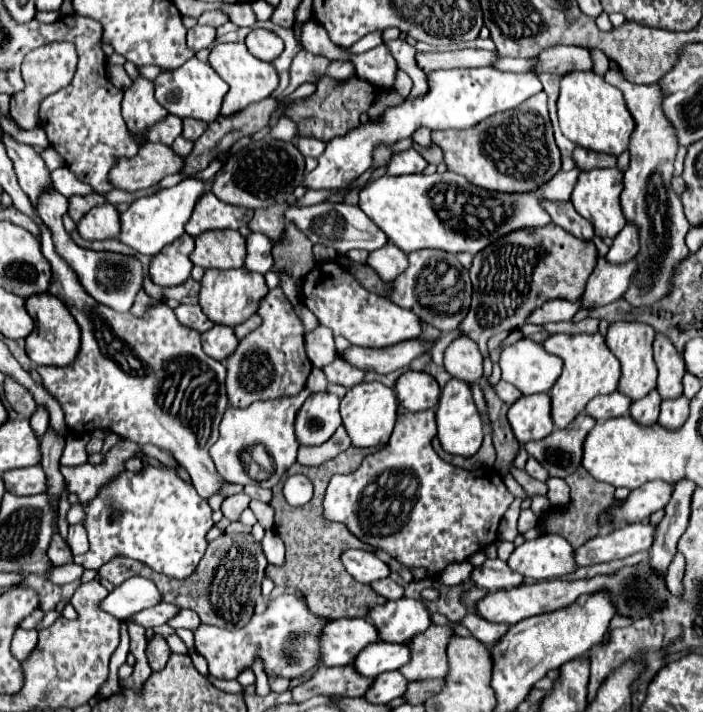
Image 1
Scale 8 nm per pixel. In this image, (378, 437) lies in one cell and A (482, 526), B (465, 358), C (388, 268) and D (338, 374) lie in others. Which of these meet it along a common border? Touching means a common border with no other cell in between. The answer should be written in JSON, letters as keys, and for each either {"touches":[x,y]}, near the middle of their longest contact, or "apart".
{"A":{"touches":[393,429]},"B":"apart","C":"apart","D":{"touches":[354,385]}}

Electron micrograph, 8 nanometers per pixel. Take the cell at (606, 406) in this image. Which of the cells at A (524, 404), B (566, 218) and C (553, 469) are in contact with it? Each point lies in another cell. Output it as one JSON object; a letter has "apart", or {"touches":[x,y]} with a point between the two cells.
{"A":"apart","B":"apart","C":{"touches":[590,416]}}

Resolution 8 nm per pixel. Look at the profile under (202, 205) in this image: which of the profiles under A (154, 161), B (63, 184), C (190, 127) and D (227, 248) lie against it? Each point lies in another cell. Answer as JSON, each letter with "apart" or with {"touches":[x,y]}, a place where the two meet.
{"A":"apart","B":"apart","C":"apart","D":{"touches":[215,229]}}

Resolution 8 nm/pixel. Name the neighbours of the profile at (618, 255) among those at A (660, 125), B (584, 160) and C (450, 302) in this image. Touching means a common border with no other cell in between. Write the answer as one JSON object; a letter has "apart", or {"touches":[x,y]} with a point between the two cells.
{"A":{"touches":[637,237]},"B":"apart","C":"apart"}

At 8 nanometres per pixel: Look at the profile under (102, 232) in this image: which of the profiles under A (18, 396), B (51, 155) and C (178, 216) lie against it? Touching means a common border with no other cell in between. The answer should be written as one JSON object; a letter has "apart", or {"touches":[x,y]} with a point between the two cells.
{"A":"apart","B":"apart","C":{"touches":[119,225]}}

